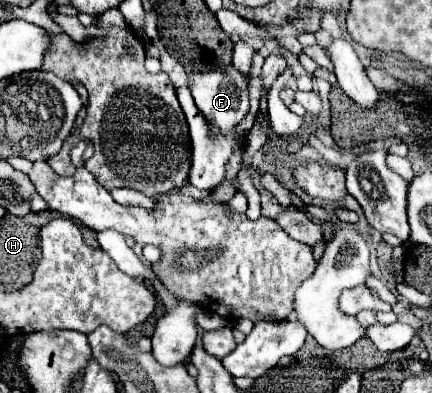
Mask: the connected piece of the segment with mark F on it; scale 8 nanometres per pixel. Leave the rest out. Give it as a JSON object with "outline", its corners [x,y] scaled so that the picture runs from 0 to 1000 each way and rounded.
{"outline":[[[435,165],[435,206],[440,206],[440,232],[454,257],[454,272],[472,293],[472,303],[509,333],[509,344],[523,344],[537,333],[574,288],[574,247],[569,247],[569,201],[532,165],[523,176],[495,176],[495,181],[463,181],[449,176],[449,165]]]}

